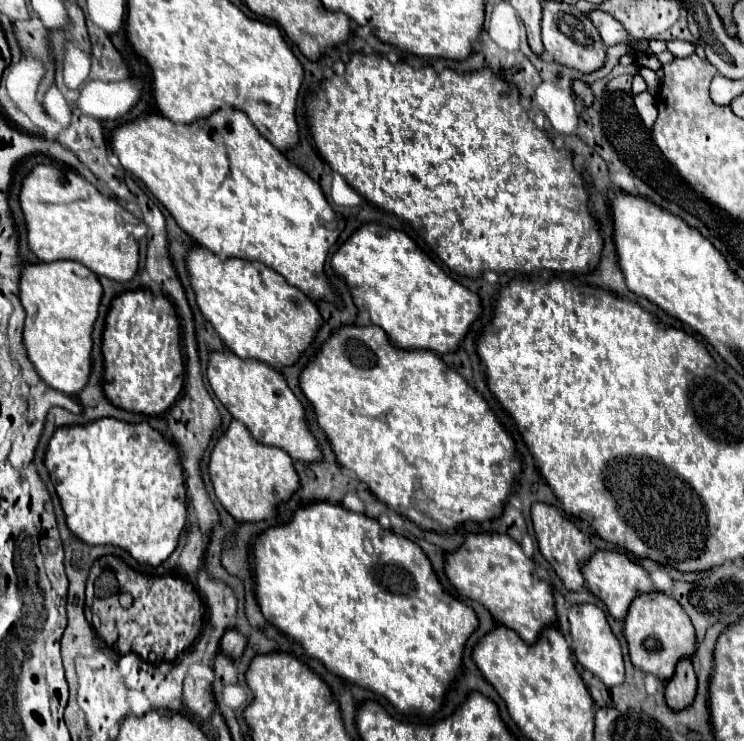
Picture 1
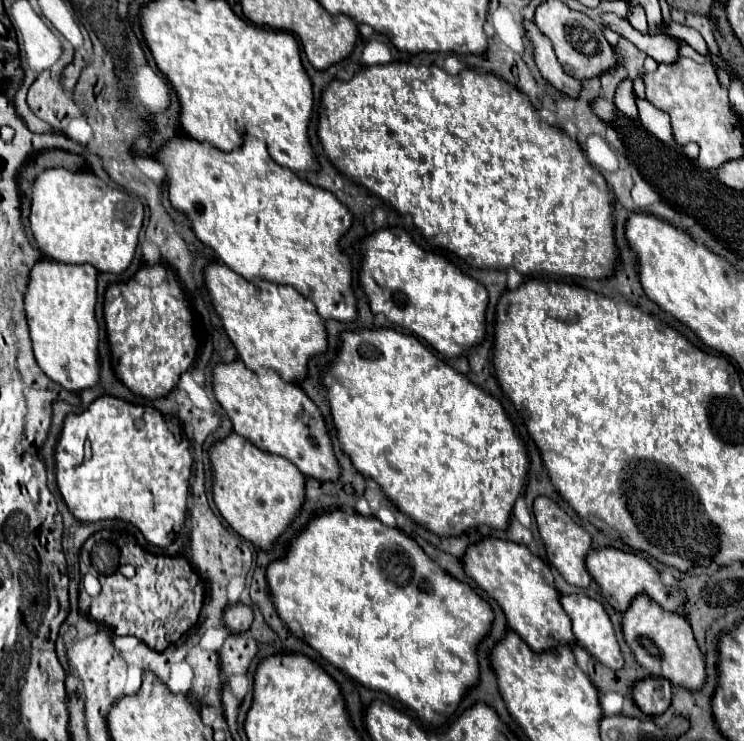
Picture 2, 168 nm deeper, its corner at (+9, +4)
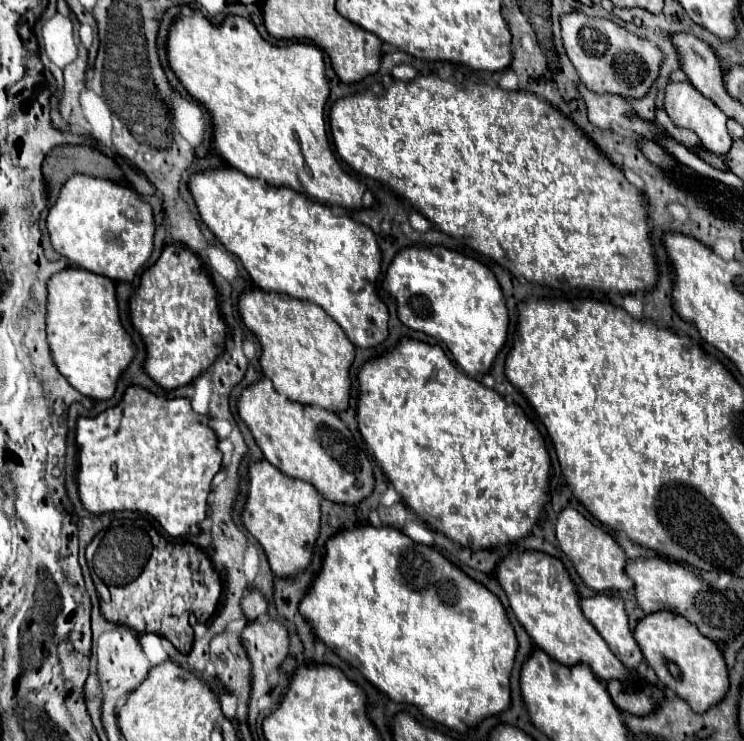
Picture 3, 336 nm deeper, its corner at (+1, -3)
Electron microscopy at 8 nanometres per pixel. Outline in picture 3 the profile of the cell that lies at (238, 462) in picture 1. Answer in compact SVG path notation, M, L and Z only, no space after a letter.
M267 460L251 464L247 480L249 492L241 512L241 524L263 546L271 570L277 576L295 576L311 562L313 544L319 534L321 496L309 482L289 478Z

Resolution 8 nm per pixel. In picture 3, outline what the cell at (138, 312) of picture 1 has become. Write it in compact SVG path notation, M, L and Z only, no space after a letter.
M167 246L161 258L145 270L139 290L129 300L129 314L133 328L141 334L147 346L143 370L157 386L167 392L191 384L193 378L203 374L225 348L225 322L217 308L215 288L201 266L201 260L185 246Z

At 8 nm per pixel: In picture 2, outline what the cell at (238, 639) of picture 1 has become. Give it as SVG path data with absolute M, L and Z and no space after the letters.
M235 603L225 609L225 625L229 627L231 633L245 633L249 631L253 623L253 611L251 607L243 603Z

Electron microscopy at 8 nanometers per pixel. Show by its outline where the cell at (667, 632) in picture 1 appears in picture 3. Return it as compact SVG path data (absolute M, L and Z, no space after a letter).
M667 610L649 614L639 620L635 628L635 640L661 684L673 690L679 698L683 698L693 708L693 712L705 712L725 696L727 666L721 656L721 650L695 626L687 624L683 616Z

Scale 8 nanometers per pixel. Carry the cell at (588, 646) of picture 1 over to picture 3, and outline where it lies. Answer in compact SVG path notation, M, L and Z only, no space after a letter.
M597 594L581 600L581 610L593 624L593 628L601 634L601 638L607 642L611 652L629 670L635 670L637 664L643 660L643 654L629 630L623 602L613 594Z

